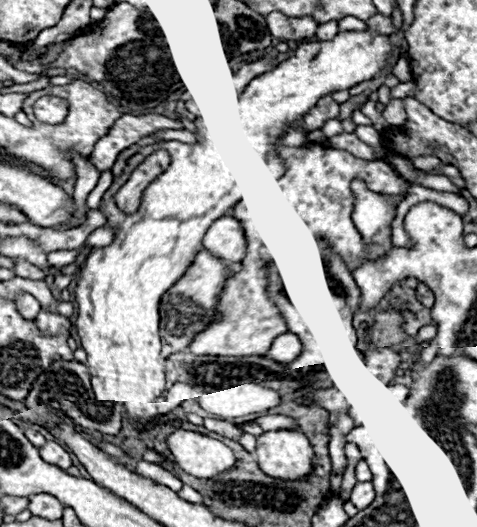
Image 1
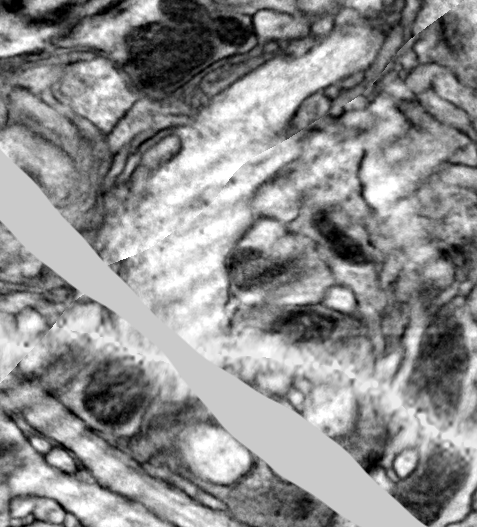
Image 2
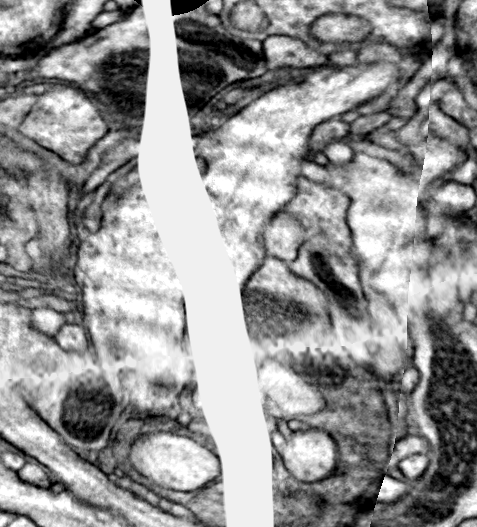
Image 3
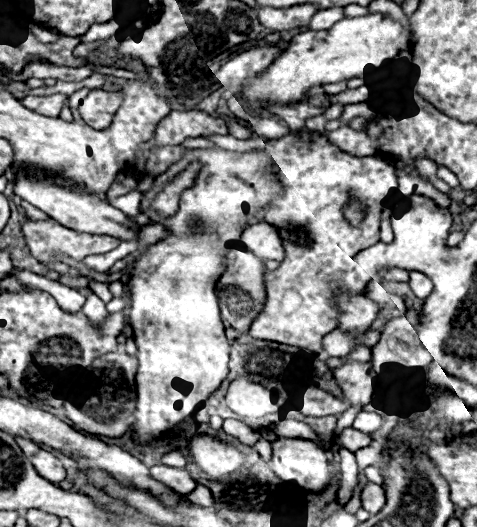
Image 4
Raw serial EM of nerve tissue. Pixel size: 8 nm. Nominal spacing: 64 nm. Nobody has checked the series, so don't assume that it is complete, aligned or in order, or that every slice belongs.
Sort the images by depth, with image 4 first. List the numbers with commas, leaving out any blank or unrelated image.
4, 1, 2, 3

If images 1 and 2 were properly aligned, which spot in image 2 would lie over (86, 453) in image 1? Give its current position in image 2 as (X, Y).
(91, 457)

